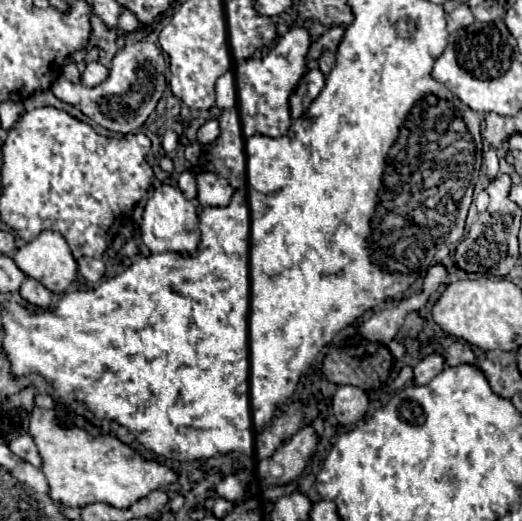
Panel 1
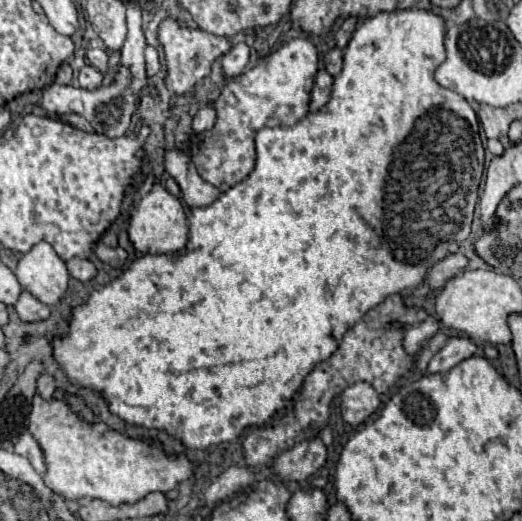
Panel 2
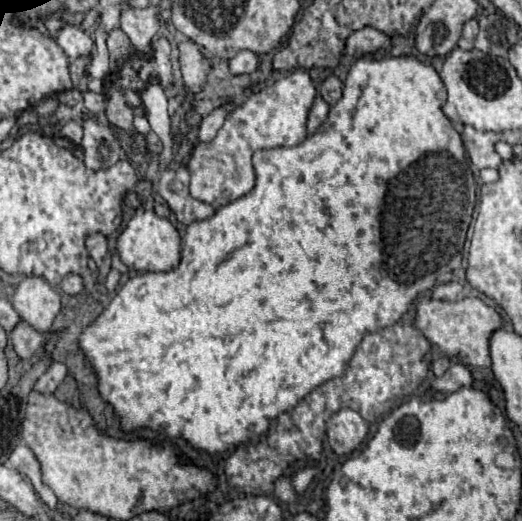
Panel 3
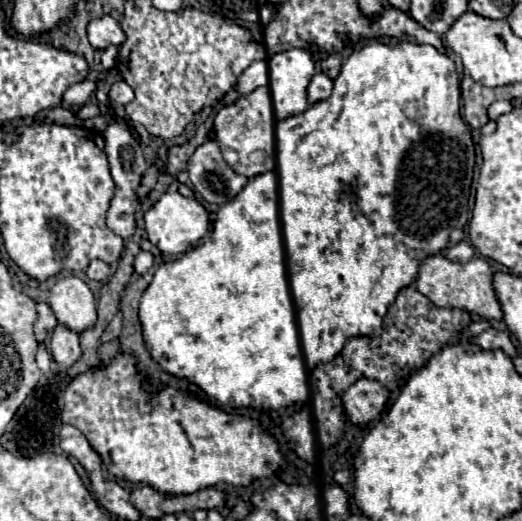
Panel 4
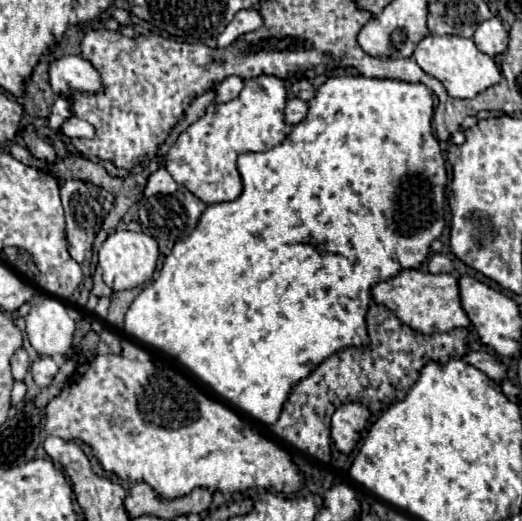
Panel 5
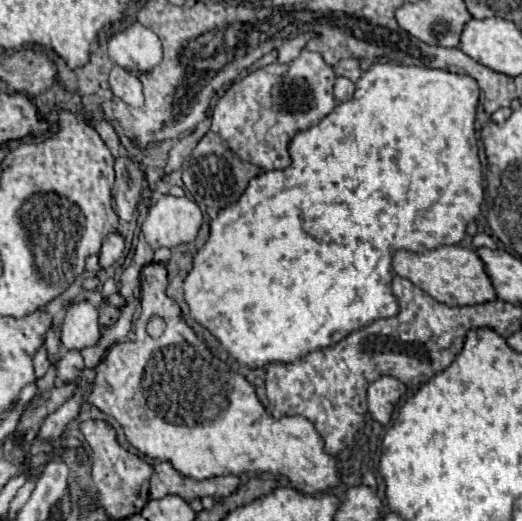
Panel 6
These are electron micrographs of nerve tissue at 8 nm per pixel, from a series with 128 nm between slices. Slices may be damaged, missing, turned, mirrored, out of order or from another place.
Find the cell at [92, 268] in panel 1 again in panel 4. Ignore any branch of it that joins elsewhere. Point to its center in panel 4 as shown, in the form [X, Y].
[99, 271]

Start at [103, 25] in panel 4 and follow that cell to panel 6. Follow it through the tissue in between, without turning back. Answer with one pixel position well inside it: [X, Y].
[137, 49]

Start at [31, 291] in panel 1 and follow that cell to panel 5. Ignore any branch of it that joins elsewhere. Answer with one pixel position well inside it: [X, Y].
[43, 370]

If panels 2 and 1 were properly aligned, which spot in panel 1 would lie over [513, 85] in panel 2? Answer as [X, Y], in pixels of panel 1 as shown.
[508, 86]

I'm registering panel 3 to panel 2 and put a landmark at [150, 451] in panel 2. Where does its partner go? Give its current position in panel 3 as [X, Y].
[136, 469]

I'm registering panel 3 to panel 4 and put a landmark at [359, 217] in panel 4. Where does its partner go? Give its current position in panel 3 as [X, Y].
[351, 246]

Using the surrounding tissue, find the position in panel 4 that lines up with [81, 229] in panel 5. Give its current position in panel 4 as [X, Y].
[124, 194]

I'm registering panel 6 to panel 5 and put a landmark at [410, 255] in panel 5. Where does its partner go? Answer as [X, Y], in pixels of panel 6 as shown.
[450, 236]

